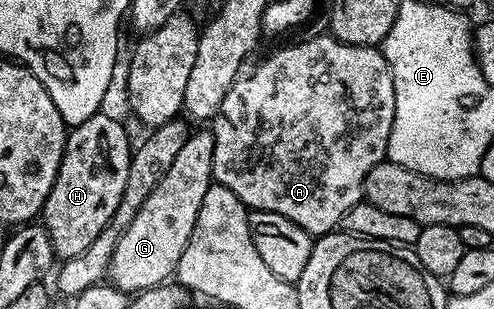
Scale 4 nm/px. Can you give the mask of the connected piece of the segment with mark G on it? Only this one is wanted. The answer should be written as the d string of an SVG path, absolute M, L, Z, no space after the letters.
M193 130L188 136L186 145L182 145L178 157L174 157L174 165L166 169L166 177L158 181L158 185L146 197L142 209L130 221L130 225L120 235L118 245L112 254L112 260L108 266L107 278L120 291L132 291L139 293L156 287L159 283L171 280L176 273L176 266L186 249L186 245L192 236L194 221L198 221L198 209L202 209L202 197L206 197L206 189L213 186L212 162L214 161L214 137L211 130Z

